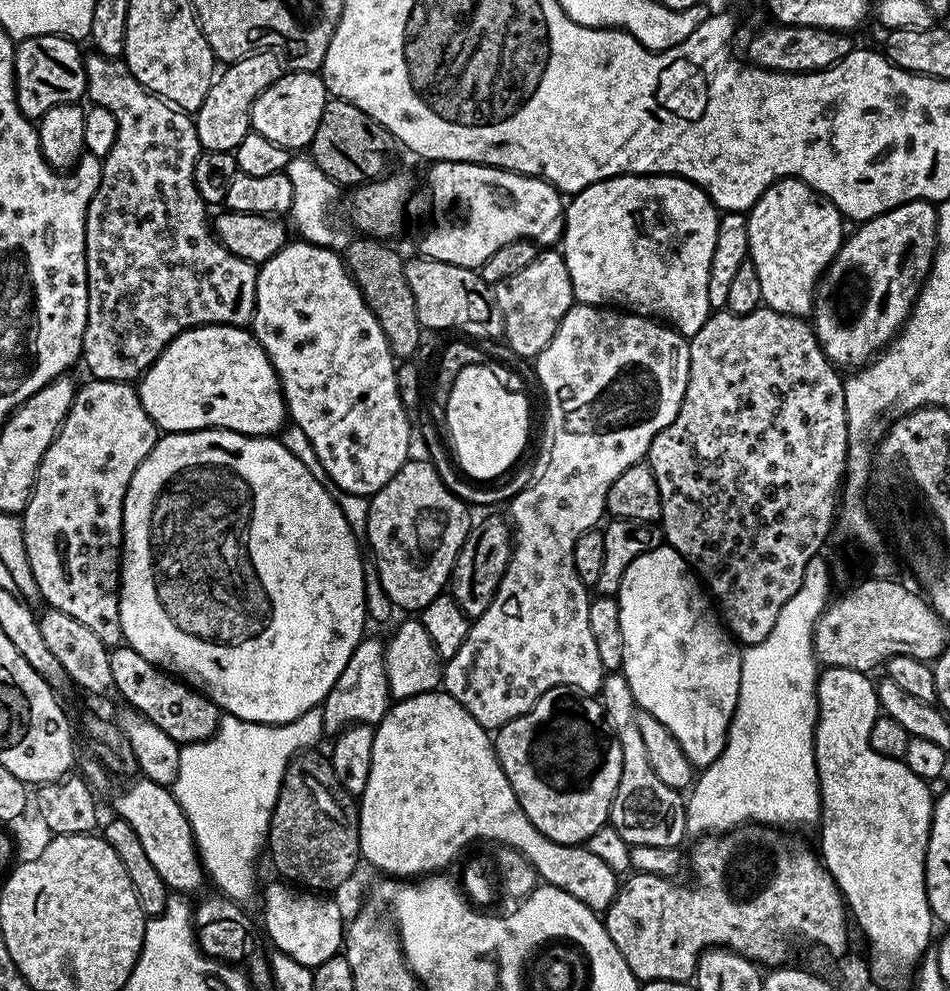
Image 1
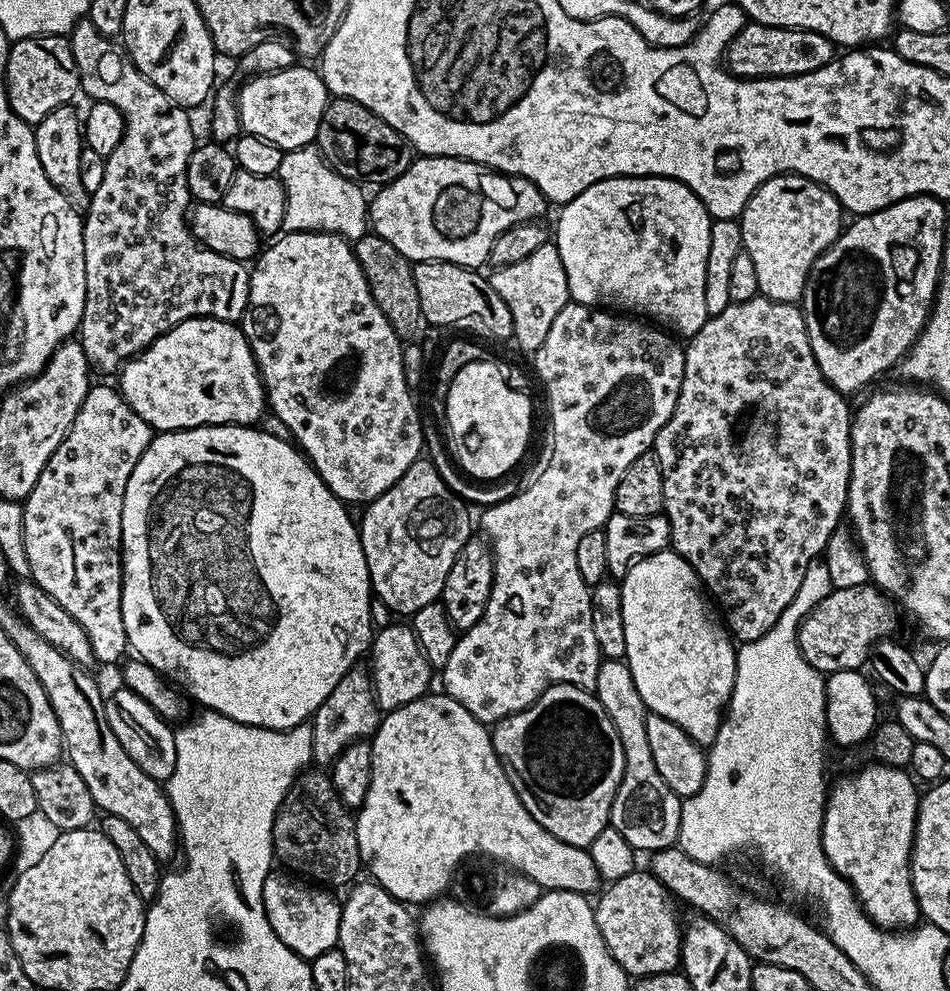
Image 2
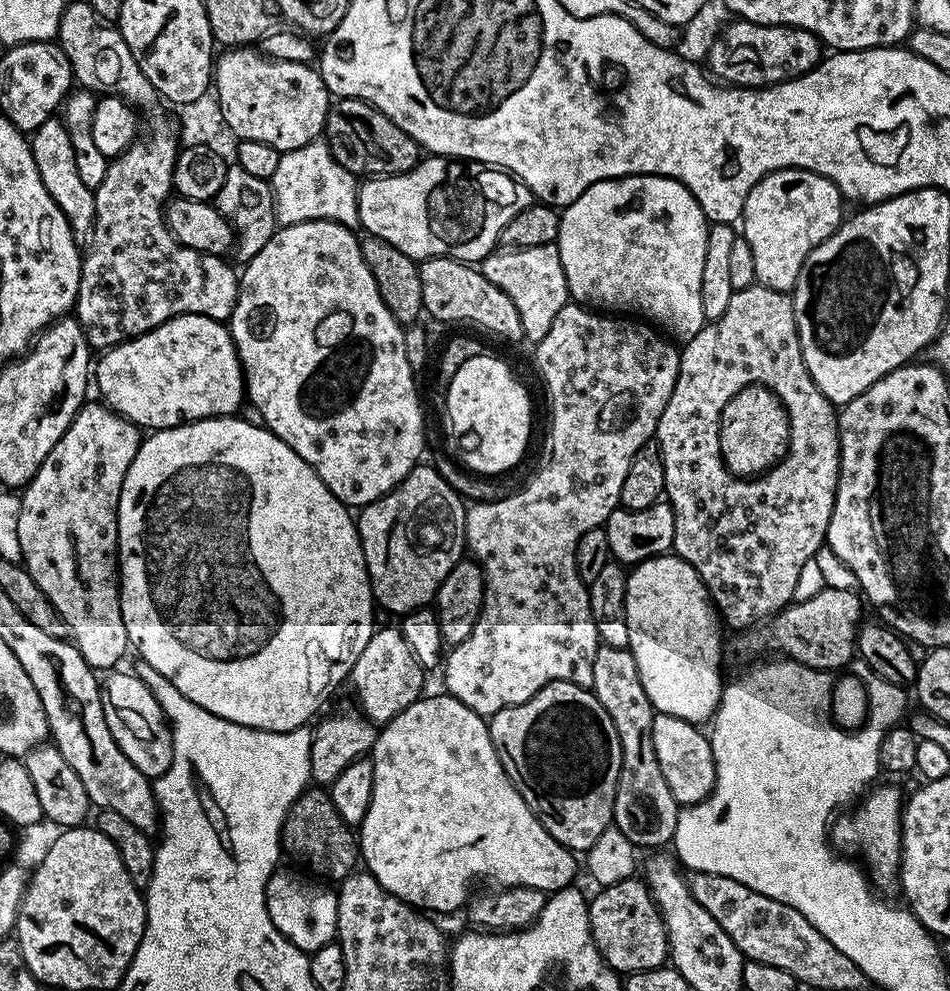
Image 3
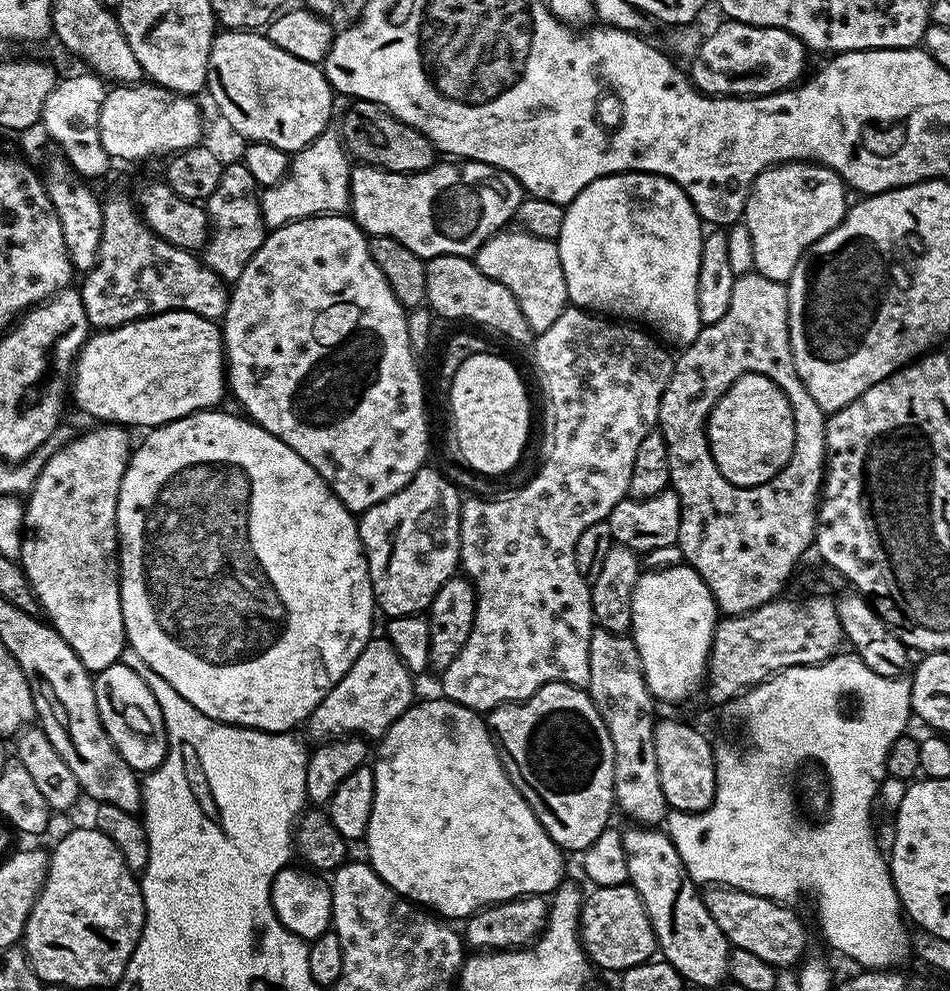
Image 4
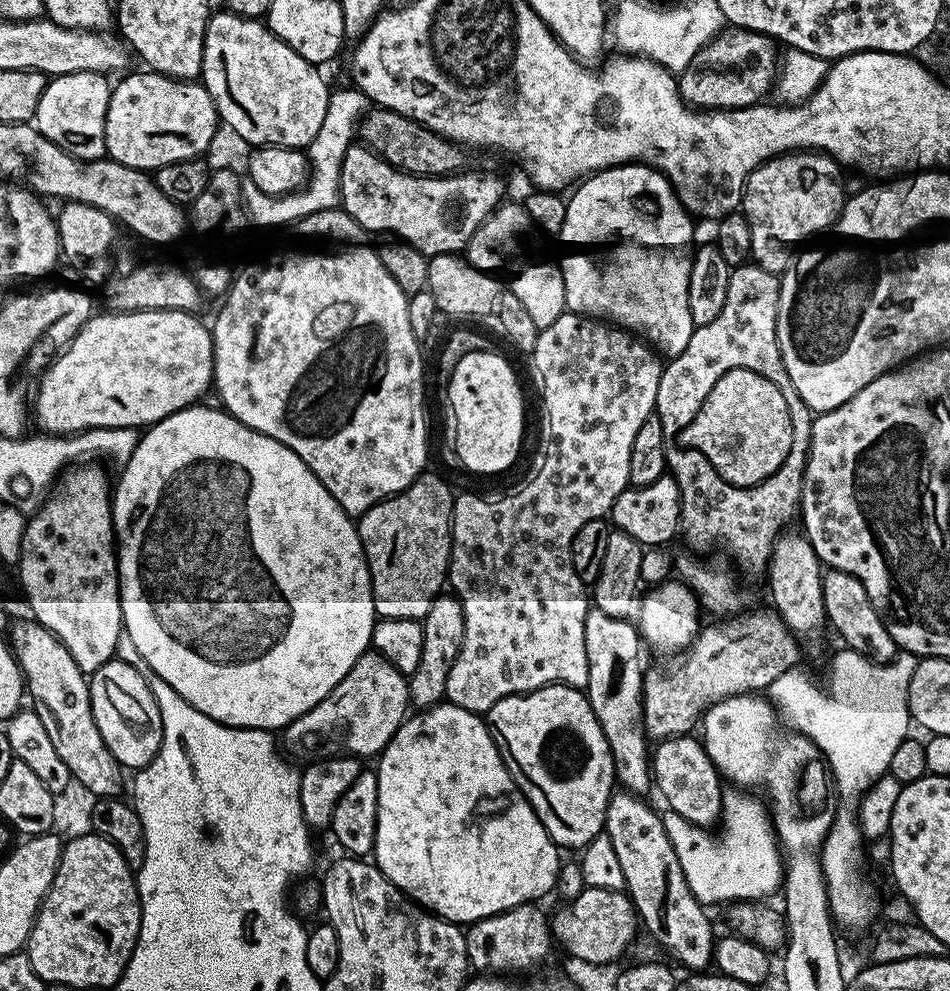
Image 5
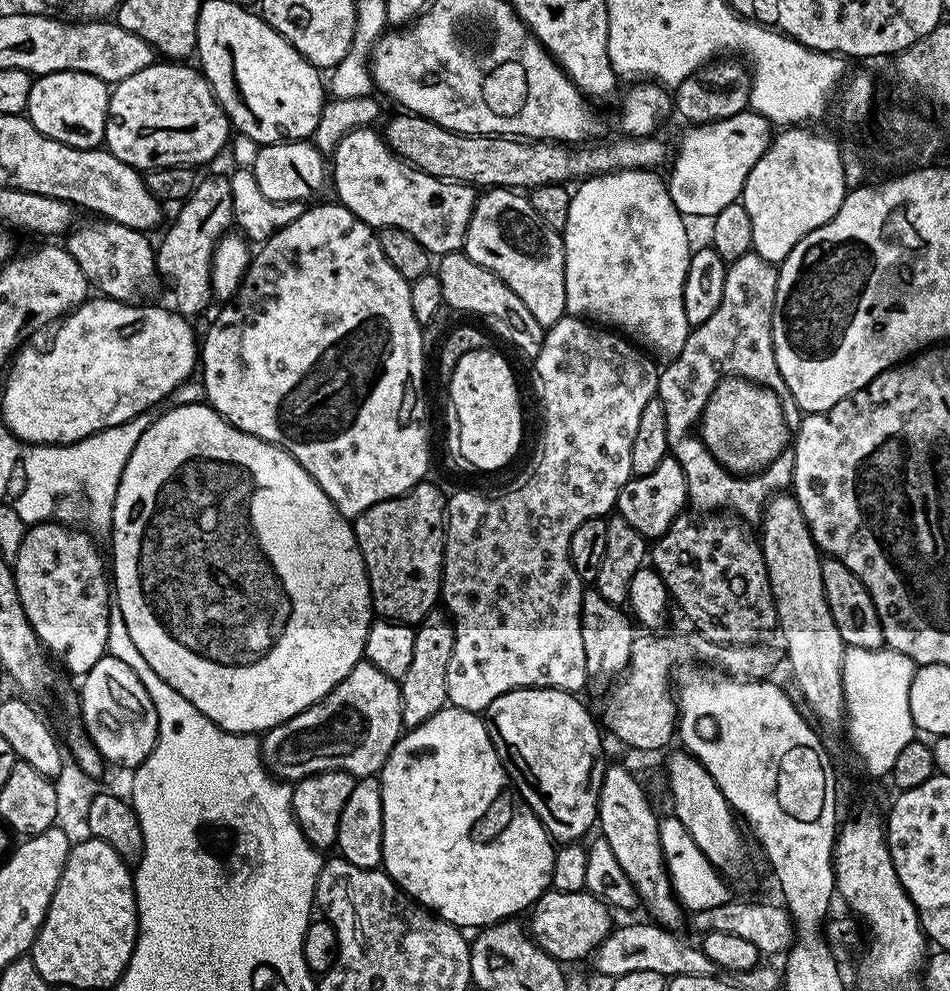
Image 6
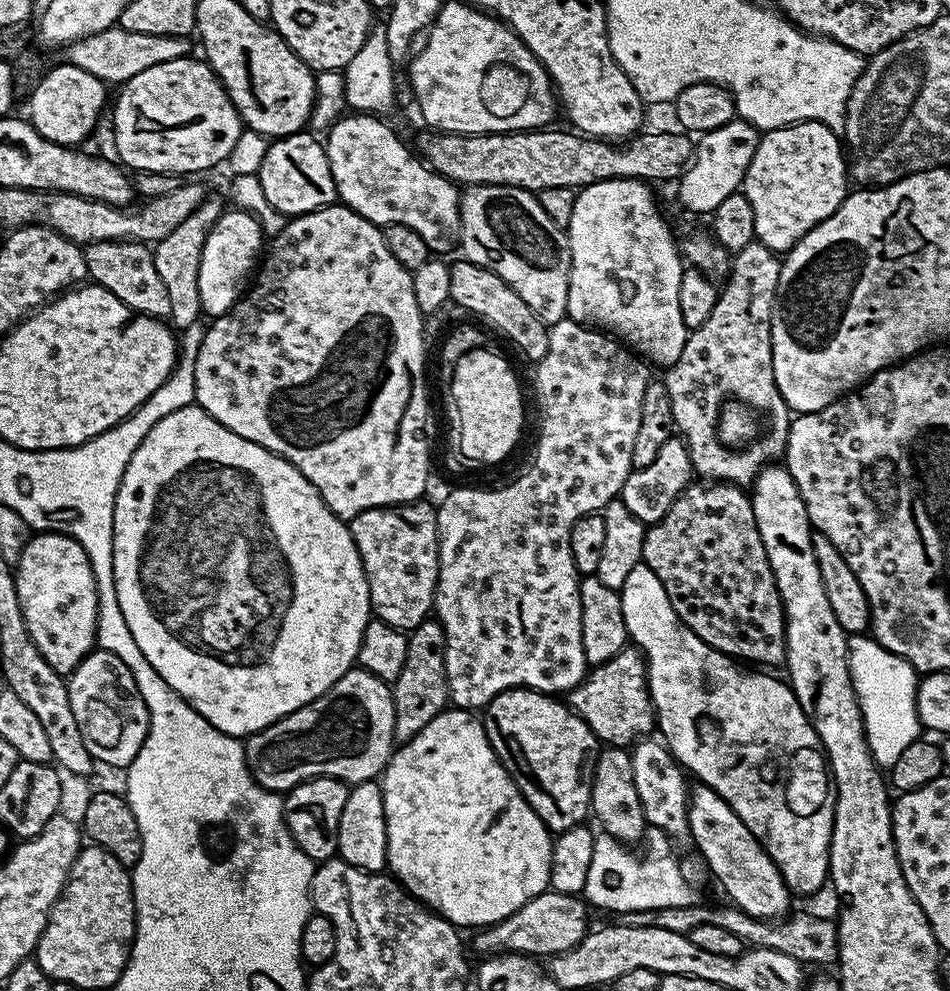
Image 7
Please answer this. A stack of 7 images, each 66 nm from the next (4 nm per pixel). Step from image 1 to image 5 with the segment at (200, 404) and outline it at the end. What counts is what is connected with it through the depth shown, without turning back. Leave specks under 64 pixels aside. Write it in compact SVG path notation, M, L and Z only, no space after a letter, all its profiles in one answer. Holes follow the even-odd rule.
M159 308L149 312L113 312L104 310L104 313L93 314L78 330L78 334L43 369L44 377L40 385L34 388L34 424L39 431L53 436L71 436L78 432L86 432L89 428L134 428L137 430L147 429L149 426L164 420L170 414L181 412L183 408L193 407L199 396L204 396L213 387L212 383L212 333L207 323L200 321L199 315L191 312L175 312L169 308Z

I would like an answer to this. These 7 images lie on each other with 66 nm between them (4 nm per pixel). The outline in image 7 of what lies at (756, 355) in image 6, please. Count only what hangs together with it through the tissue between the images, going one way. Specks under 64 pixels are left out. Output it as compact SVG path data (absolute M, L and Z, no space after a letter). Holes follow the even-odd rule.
M759 242L734 253L710 318L689 331L682 358L663 373L675 431L688 446L693 473L705 481L751 485L760 473L754 470L754 464L774 462L774 454L783 457L788 444L790 409L774 382L772 361L772 311L781 263L777 253ZM725 401L745 404L746 410L750 406L748 412L762 414L758 417L760 422L764 418L770 422L766 444L754 444L752 456L736 456L736 448L728 448L719 440L717 424Z

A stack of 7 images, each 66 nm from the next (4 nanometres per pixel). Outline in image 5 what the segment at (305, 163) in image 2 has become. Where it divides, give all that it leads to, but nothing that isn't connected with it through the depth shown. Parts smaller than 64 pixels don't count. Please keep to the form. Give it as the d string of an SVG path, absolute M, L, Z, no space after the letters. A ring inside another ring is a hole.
M349 86L340 90L333 89L328 95L326 115L322 120L321 129L315 135L314 142L308 144L306 155L310 167L309 181L296 192L289 192L284 196L266 195L252 179L241 179L241 197L249 218L260 228L274 228L276 226L291 225L297 220L303 220L312 213L333 211L340 203L341 163L345 154L351 148L358 132L361 116L372 106L371 100L360 89Z

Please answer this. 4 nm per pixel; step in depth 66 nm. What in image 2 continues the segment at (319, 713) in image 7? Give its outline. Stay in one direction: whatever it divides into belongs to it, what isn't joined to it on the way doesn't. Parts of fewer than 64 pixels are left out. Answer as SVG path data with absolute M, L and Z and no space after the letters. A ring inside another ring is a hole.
M393 622L385 628L379 629L373 635L370 645L370 656L372 652L372 668L370 667L370 675L372 677L372 688L376 692L376 702L380 705L385 713L392 712L395 708L406 706L410 702L414 702L420 696L429 695L432 684L432 676L434 669L430 666L430 662L426 662L426 654L422 654L422 646L418 644L418 638L414 634L411 623Z

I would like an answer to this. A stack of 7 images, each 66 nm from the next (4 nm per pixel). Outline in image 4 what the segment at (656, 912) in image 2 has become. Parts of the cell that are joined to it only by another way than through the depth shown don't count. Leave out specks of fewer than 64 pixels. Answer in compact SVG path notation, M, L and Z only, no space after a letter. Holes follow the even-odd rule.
M625 882L609 888L593 887L584 897L584 905L580 911L580 943L584 946L584 953L597 969L605 968L608 972L619 974L630 966L638 966L653 959L657 955L658 945L656 931L652 928L650 918L646 914L646 906L642 898L632 889L632 885Z

